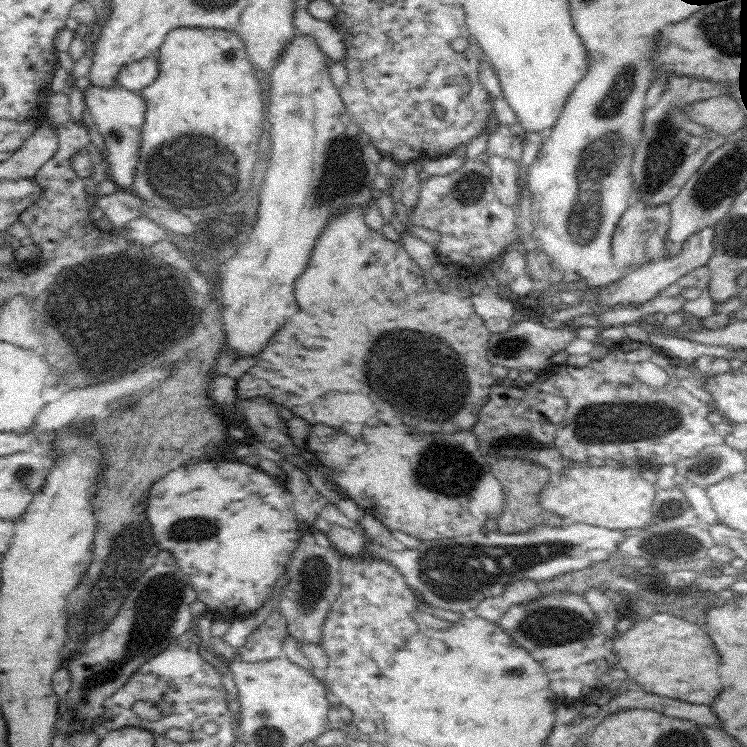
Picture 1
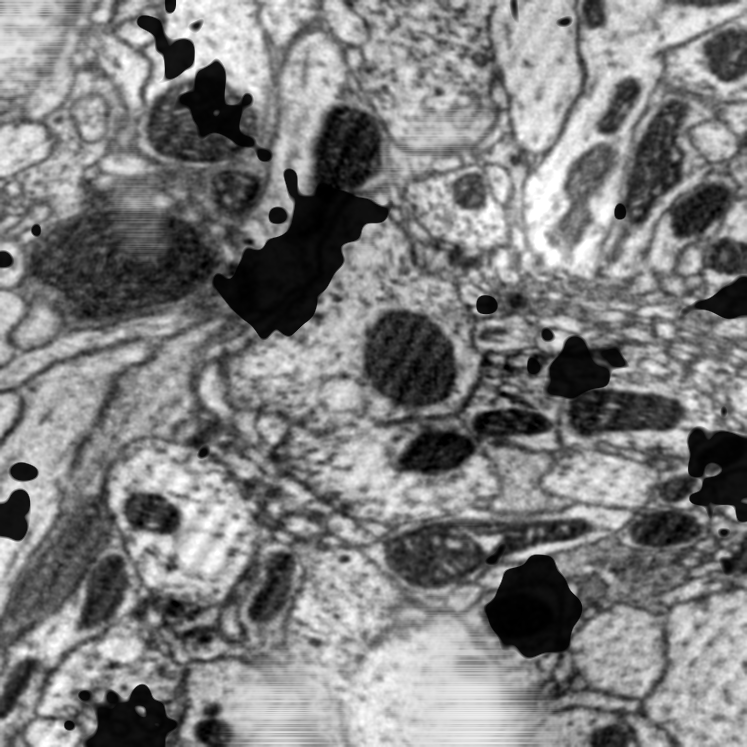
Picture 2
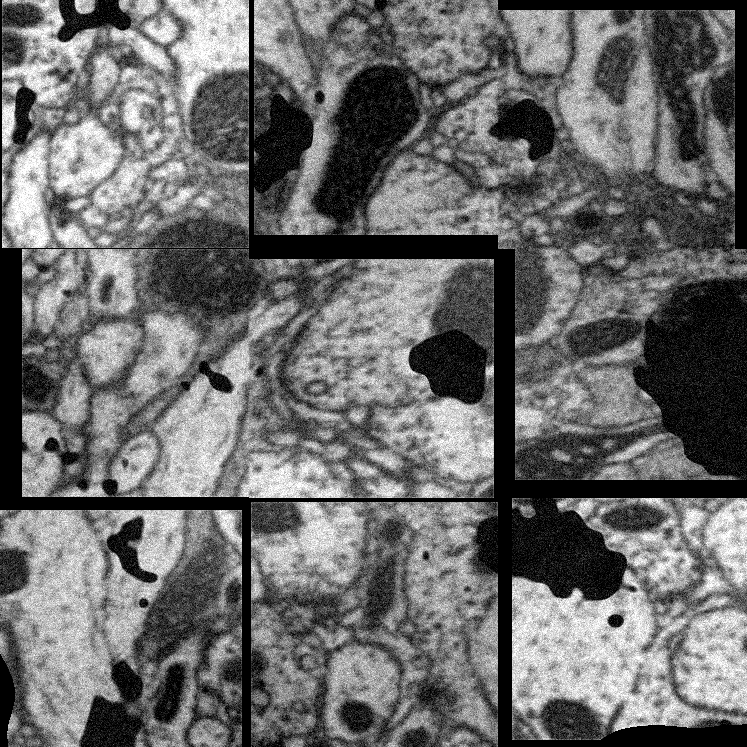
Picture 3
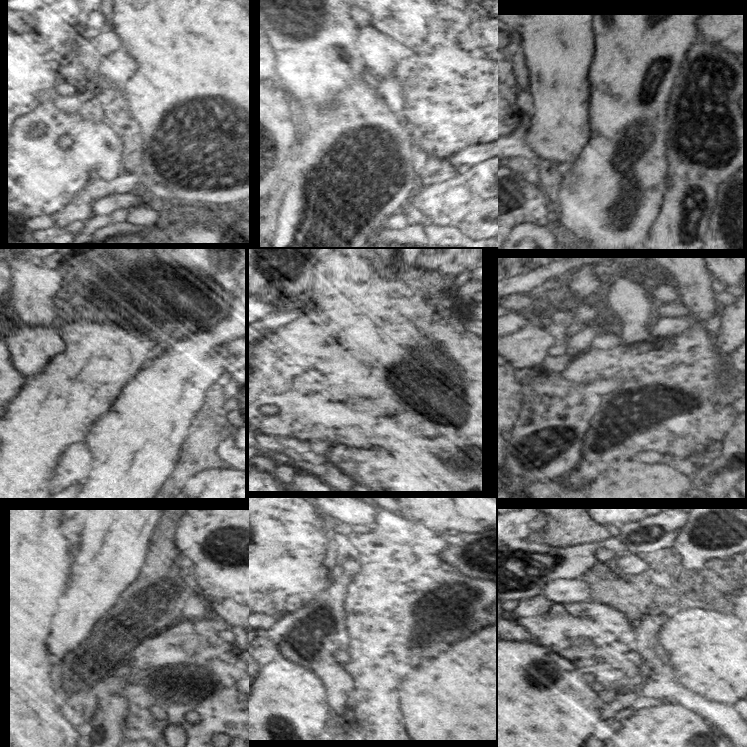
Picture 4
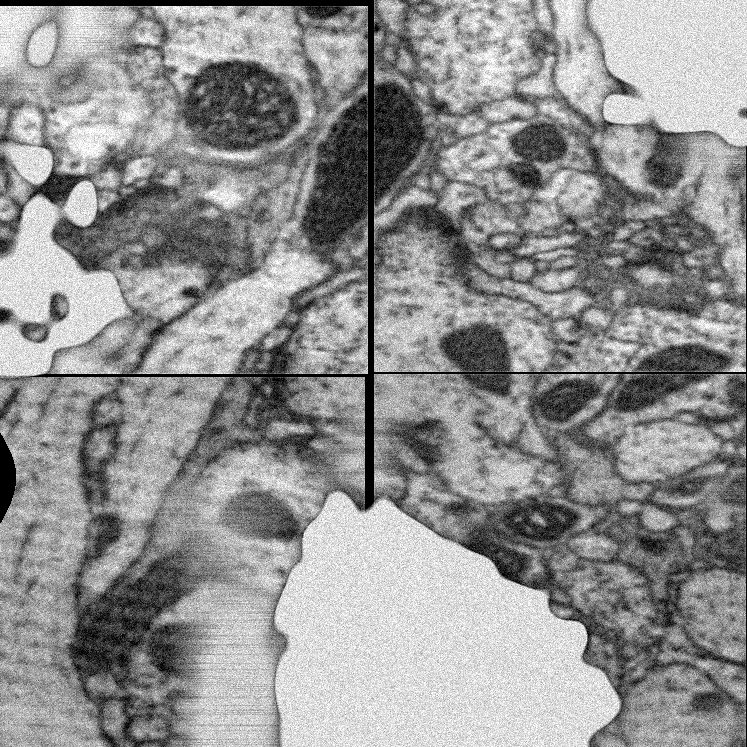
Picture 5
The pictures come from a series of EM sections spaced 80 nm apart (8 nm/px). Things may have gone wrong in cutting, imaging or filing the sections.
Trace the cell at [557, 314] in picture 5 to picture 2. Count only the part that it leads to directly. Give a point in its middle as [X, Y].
[492, 335]

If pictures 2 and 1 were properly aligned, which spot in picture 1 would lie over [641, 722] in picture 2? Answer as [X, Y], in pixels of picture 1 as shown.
[705, 728]

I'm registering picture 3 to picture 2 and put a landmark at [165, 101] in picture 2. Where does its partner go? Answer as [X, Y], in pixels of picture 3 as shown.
[208, 103]

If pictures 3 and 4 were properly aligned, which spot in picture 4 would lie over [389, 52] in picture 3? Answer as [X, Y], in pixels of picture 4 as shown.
[393, 113]

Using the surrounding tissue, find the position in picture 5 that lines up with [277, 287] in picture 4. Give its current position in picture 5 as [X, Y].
[322, 251]

